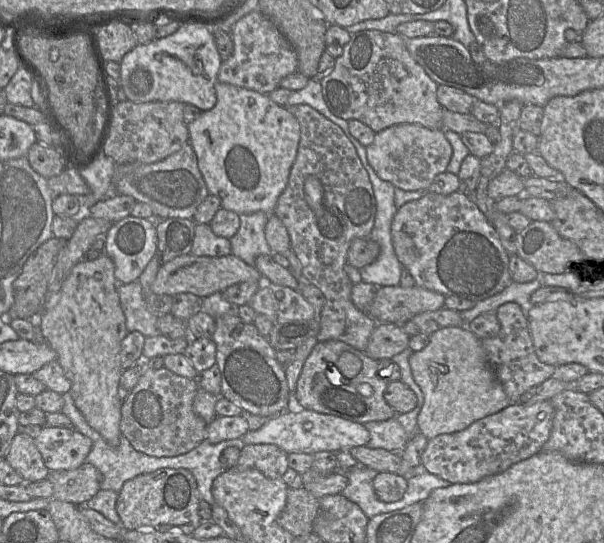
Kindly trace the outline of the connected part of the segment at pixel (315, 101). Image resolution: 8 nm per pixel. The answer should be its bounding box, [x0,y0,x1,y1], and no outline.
[287,77,355,141]

